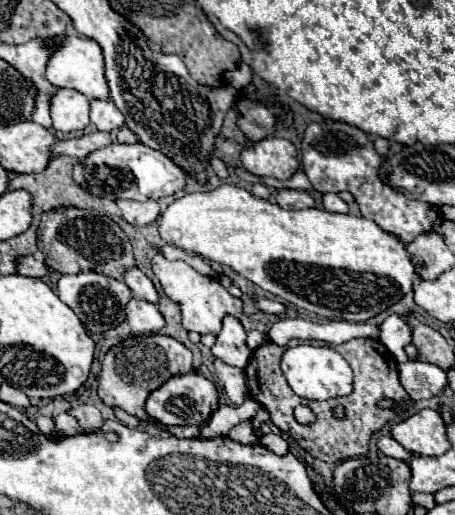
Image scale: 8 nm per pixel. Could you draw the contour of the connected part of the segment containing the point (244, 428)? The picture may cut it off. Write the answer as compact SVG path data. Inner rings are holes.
M238 423L238 425L234 425L232 429L230 429L230 433L228 433L228 437L232 439L232 441L238 441L238 443L248 443L248 433L250 433L250 423Z

